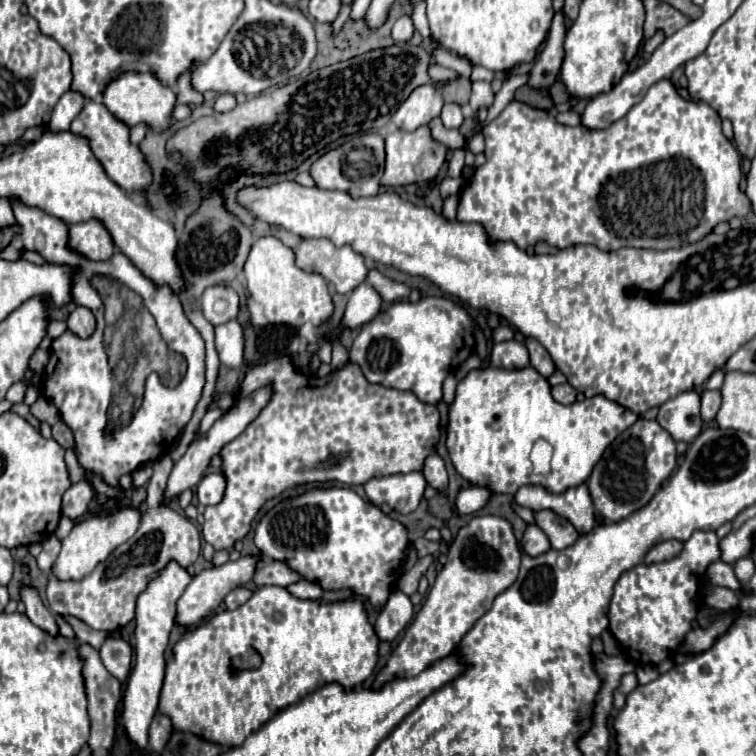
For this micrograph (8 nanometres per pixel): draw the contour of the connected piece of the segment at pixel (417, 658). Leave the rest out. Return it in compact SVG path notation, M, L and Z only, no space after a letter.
M474 516L464 528L460 528L454 542L450 544L446 558L448 562L436 576L434 588L428 592L422 610L408 626L386 668L376 676L374 686L378 688L380 684L396 676L414 676L432 662L448 656L460 644L466 632L476 624L476 620L492 608L494 598L516 580L520 570L520 558L522 552L514 536L514 528L506 518Z

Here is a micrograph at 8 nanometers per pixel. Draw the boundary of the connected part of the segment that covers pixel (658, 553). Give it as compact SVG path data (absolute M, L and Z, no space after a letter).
M666 540L666 542L658 542L656 546L652 546L648 550L648 554L644 556L644 564L654 564L654 562L664 562L664 560L670 560L674 558L678 552L682 550L682 542L674 540Z

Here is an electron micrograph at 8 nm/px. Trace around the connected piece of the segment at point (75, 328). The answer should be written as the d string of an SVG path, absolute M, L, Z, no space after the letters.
M76 306L76 310L70 314L68 318L68 328L80 336L80 338L88 338L92 336L94 328L96 328L96 320L94 320L94 314L88 310L88 308L82 308L82 306Z

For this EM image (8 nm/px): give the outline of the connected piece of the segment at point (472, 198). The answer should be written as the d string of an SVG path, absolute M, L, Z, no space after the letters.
M670 80L656 82L646 92L642 102L638 102L624 118L614 122L604 132L590 132L582 126L576 126L576 128L562 126L554 120L554 116L546 114L544 110L536 110L536 108L526 106L522 102L510 102L506 106L506 110L496 120L492 120L490 124L484 126L482 134L486 138L486 150L484 150L486 164L476 168L476 172L468 180L466 188L462 190L460 204L458 204L458 220L460 222L478 222L486 228L486 232L492 240L510 240L518 248L528 248L528 246L534 246L536 242L546 242L546 244L556 246L556 248L568 248L572 244L594 244L604 252L612 252L612 250L620 250L620 248L652 248L652 250L680 248L680 246L692 244L692 242L700 240L702 236L710 234L712 228L718 222L730 220L732 216L744 218L750 212L750 200L740 190L742 156L734 148L734 144L722 134L720 116L704 102L698 102L698 104L696 102L686 102L676 92L676 88Z

